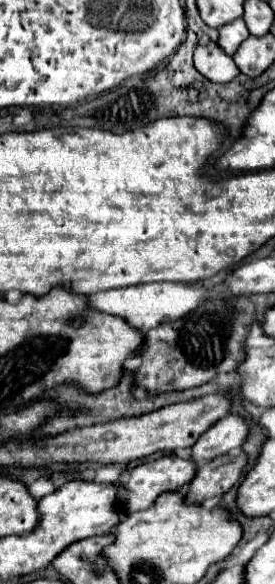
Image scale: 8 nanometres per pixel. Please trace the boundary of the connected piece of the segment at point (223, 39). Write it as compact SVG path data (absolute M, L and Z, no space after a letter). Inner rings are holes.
M243 17L231 21L229 25L223 25L219 29L219 39L217 43L225 49L225 53L233 55L237 51L237 47L241 45L241 41L245 41L249 37L249 31L247 31L247 25L243 21Z

